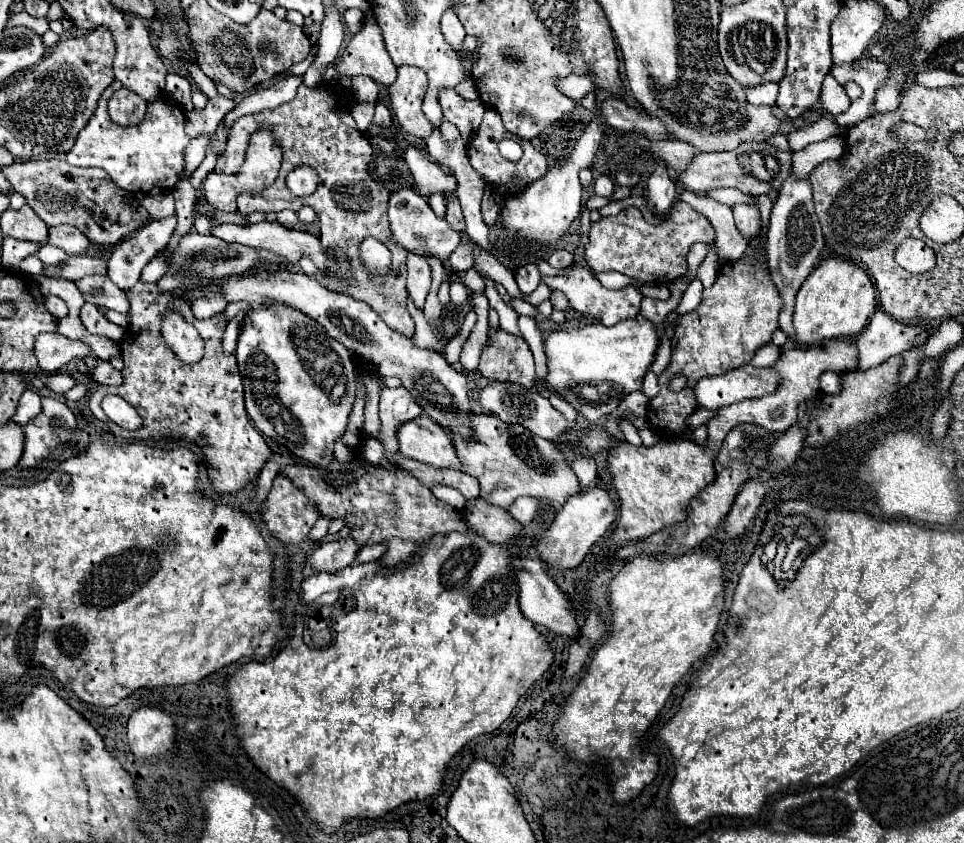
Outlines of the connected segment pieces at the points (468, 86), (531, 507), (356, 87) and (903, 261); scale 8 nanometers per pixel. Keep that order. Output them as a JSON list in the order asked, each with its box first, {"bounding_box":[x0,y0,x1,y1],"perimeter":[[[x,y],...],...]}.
[{"bounding_box":[456,79,478,101],"perimeter":[[[468,79],[468,81],[462,81],[462,83],[456,87],[456,91],[458,91],[458,95],[460,95],[462,99],[466,99],[466,101],[478,99],[478,91],[476,91],[476,87],[474,87],[472,79]]]},{"bounding_box":[508,497,542,525],"perimeter":[[[518,497],[516,503],[508,507],[510,515],[514,519],[518,519],[522,525],[528,525],[532,521],[534,513],[540,511],[540,509],[542,509],[542,503],[536,501],[536,499],[532,499],[532,497]]]},{"bounding_box":[352,77,378,103],"perimeter":[[[354,77],[352,79],[352,95],[358,101],[374,103],[378,99],[378,85],[370,77]]]},{"bounding_box":[894,239,936,273],"perimeter":[[[904,239],[894,251],[894,259],[910,273],[926,273],[936,265],[934,251],[920,239]]]}]

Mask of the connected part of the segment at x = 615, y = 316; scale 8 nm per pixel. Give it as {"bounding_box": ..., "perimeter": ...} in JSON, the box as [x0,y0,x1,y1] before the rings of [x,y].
{"bounding_box":[542,265,642,325],"perimeter":[[[572,265],[572,273],[570,277],[542,277],[542,281],[550,287],[550,289],[558,289],[566,295],[566,299],[570,301],[570,305],[580,311],[580,313],[588,313],[592,317],[596,317],[598,321],[602,321],[604,325],[614,325],[626,319],[632,319],[640,313],[640,301],[642,295],[636,287],[622,287],[622,289],[606,289],[600,285],[600,281],[594,277],[594,273],[588,267],[578,267]]]}

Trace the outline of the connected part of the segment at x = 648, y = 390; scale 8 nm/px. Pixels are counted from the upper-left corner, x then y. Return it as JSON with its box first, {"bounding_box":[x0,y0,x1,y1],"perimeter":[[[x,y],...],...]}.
{"bounding_box":[642,371,658,399],"perimeter":[[[648,371],[646,377],[644,377],[644,389],[642,389],[642,393],[648,399],[652,399],[654,395],[658,395],[658,379],[656,379],[656,375],[652,371]]]}

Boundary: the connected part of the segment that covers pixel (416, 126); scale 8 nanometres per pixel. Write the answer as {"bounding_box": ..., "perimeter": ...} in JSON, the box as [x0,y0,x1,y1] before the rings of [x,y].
{"bounding_box":[388,65,432,139],"perimeter":[[[402,65],[398,67],[398,79],[388,87],[389,107],[398,125],[418,139],[426,139],[432,131],[432,123],[420,109],[422,97],[426,93],[426,83],[428,79],[422,69]]]}

